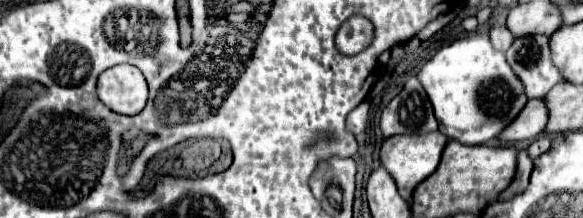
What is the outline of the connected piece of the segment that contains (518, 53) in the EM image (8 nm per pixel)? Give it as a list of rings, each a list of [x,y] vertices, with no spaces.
[[[545,35],[515,39],[505,57],[515,75],[521,79],[525,95],[529,95],[529,99],[545,97],[549,89],[561,81],[561,73],[551,61],[549,37]]]

